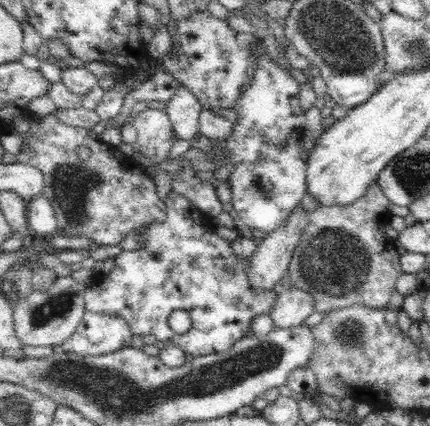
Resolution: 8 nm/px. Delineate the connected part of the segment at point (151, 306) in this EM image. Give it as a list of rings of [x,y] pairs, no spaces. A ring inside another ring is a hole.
[[[170,192],[166,202],[167,215],[163,221],[143,226],[137,234],[145,243],[141,251],[125,251],[116,256],[117,263],[110,273],[102,276],[100,282],[89,282],[85,290],[85,310],[98,314],[116,314],[124,317],[134,335],[154,335],[157,341],[180,348],[192,357],[220,353],[232,348],[246,334],[250,333],[254,316],[267,313],[277,299],[276,293],[255,292],[248,286],[245,275],[247,260],[238,260],[230,250],[229,242],[208,233],[208,216],[202,214],[189,200]],[[184,308],[192,316],[192,328],[185,334],[176,334],[168,326],[167,318],[173,310]]]

